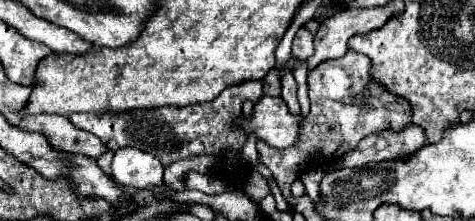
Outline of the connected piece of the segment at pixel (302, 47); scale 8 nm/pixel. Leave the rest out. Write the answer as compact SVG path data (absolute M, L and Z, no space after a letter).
M301 27L297 31L297 37L293 39L293 59L295 61L307 61L313 55L313 35Z

